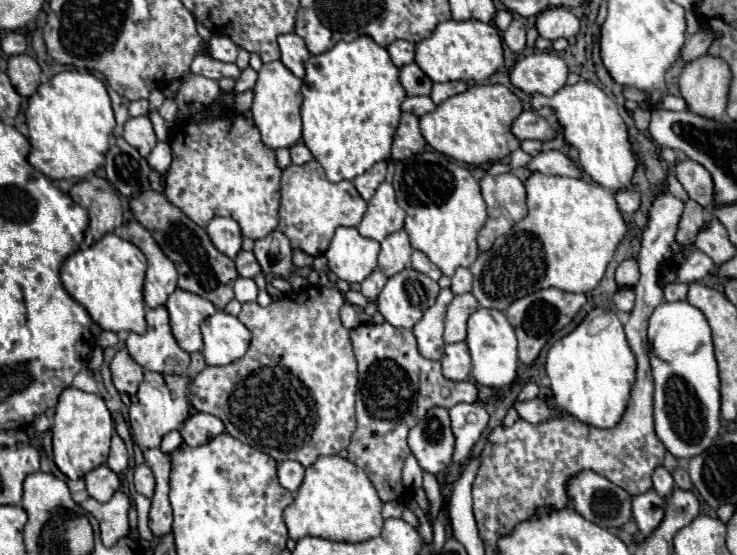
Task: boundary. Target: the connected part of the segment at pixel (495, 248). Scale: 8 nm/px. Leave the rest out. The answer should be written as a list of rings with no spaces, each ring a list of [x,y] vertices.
[[[532,172],[526,182],[526,206],[528,214],[518,220],[508,234],[502,234],[494,240],[492,248],[480,252],[476,262],[470,266],[474,276],[472,294],[482,308],[494,308],[504,312],[516,298],[532,294],[542,288],[560,288],[566,292],[590,292],[602,280],[608,262],[614,256],[618,242],[626,234],[626,224],[616,206],[616,200],[608,188],[602,188],[594,182],[574,180],[564,176],[546,176]]]

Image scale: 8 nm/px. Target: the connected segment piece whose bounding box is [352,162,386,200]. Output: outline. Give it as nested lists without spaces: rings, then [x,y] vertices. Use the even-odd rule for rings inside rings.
[[[376,162],[368,172],[364,172],[362,176],[356,176],[352,182],[354,182],[356,190],[360,192],[360,196],[364,200],[370,200],[378,188],[378,184],[384,180],[384,174],[386,174],[386,162]]]

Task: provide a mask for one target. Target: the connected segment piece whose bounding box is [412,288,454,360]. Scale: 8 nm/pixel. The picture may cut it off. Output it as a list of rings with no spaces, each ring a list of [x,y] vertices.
[[[444,288],[432,308],[428,308],[422,316],[422,320],[414,326],[414,336],[418,340],[418,350],[428,360],[440,360],[444,354],[444,312],[446,306],[452,302],[454,292],[450,288]]]

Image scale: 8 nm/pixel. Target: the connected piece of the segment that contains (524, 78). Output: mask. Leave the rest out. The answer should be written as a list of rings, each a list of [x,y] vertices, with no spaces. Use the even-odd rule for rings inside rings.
[[[534,52],[514,64],[510,72],[510,82],[528,96],[554,96],[566,84],[566,76],[568,68],[558,54]]]

